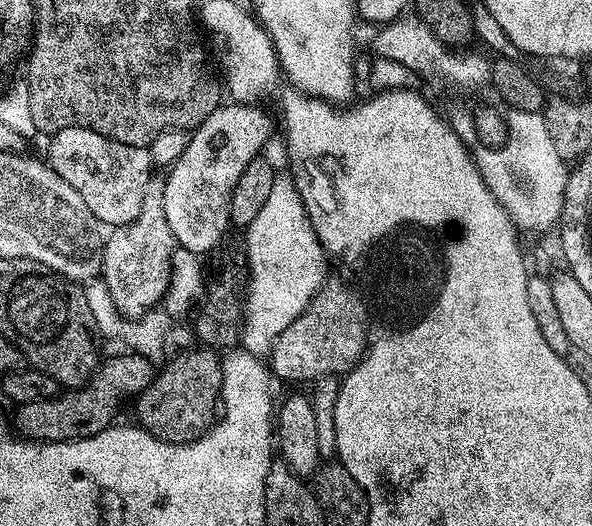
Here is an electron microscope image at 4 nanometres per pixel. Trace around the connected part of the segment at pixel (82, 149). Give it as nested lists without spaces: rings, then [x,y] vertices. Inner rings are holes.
[[[89,128],[58,130],[49,140],[47,163],[82,194],[82,202],[105,226],[130,225],[138,218],[142,202],[149,199],[148,183],[154,173],[152,153],[147,147],[123,144]]]

